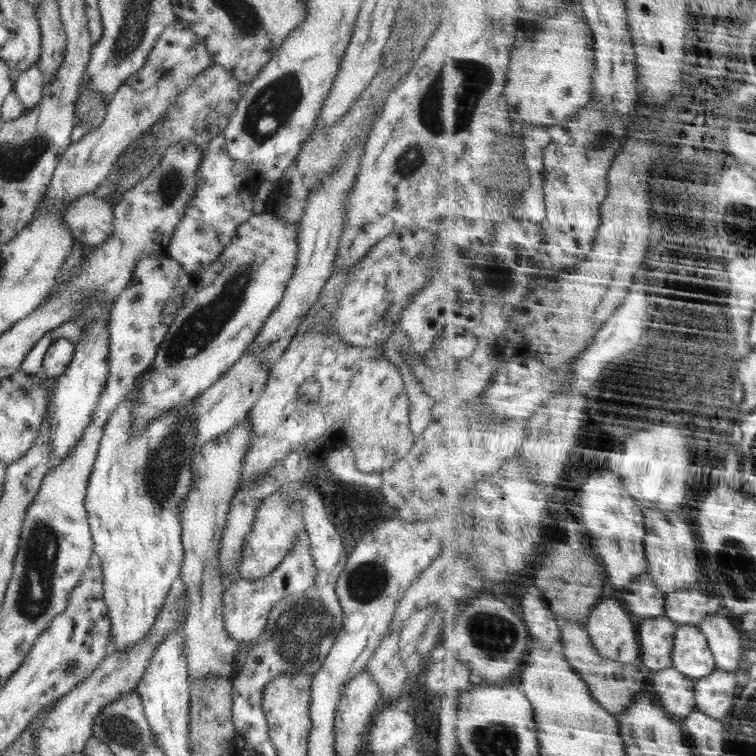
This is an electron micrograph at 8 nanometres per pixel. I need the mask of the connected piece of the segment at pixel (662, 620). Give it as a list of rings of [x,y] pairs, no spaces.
[[[668,615],[643,619],[640,623],[643,667],[651,673],[674,667],[678,626]]]

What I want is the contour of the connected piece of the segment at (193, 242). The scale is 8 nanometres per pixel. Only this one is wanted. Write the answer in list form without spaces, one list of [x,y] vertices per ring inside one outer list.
[[[223,134],[212,138],[204,146],[194,194],[190,197],[170,240],[166,240],[167,254],[172,260],[178,261],[188,275],[197,274],[214,262],[234,236],[238,225],[253,215],[253,200],[246,187],[246,167],[230,158],[225,147]]]

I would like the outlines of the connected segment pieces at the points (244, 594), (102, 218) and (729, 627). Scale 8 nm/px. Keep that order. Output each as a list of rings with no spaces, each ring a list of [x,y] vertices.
[[[302,531],[297,536],[298,542],[294,542],[290,554],[268,576],[256,579],[249,585],[239,578],[238,582],[233,582],[223,592],[222,622],[224,622],[224,630],[229,632],[235,641],[254,644],[266,629],[272,607],[289,594],[306,592],[315,583],[318,569],[308,552],[310,549],[308,534]]]
[[[94,192],[79,196],[65,210],[63,222],[74,239],[97,246],[111,235],[113,206],[98,198]]]
[[[724,608],[715,611],[699,627],[709,638],[710,646],[717,658],[718,669],[736,670],[742,664],[742,634],[732,624],[730,614]]]

